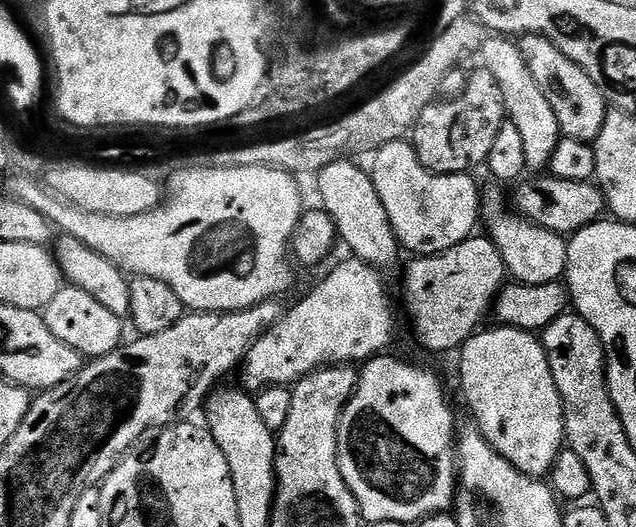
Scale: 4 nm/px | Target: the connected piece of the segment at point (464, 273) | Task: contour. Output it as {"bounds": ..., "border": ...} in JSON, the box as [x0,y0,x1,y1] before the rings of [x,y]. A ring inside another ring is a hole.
{"bounds":[405,235,507,352],"border":[[[470,235],[463,242],[451,246],[436,256],[413,258],[405,272],[405,304],[413,319],[413,328],[421,344],[429,352],[449,352],[460,349],[461,345],[482,327],[481,319],[490,315],[494,300],[507,283],[505,263],[499,250],[488,235]]]}

